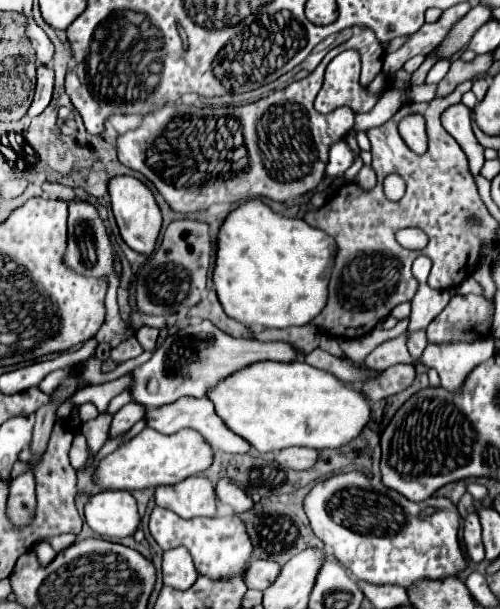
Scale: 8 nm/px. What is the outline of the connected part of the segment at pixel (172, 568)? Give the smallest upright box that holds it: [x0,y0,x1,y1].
[163,547,197,589]

